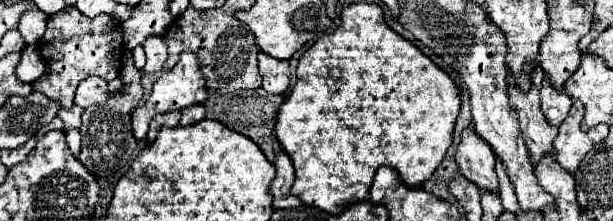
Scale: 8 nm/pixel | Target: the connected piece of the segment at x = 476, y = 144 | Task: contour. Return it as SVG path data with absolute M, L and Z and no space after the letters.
M467 127L461 133L461 143L455 151L455 161L459 165L461 175L465 175L471 183L481 189L497 191L499 181L495 175L495 153L487 141L483 141L473 127Z

